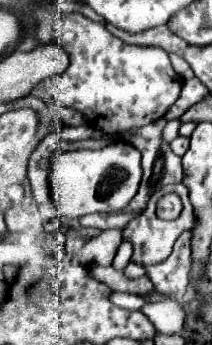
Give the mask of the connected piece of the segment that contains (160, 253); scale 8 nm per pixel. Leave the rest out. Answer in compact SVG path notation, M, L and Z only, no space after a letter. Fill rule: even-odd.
M172 184L172 186L164 186L160 190L156 190L156 194L152 194L152 200L150 200L150 206L144 208L140 214L136 214L136 218L132 218L132 222L124 228L124 238L130 240L134 244L134 254L132 254L132 262L136 264L158 264L162 260L166 260L166 256L172 252L172 244L176 242L176 238L184 232L184 230L192 230L192 226L196 224L196 218L192 218L192 202L188 198L188 188L184 184ZM166 192L176 192L182 202L184 202L184 210L182 214L172 220L172 222L166 222L166 220L160 220L156 216L156 202L160 196L164 196Z

